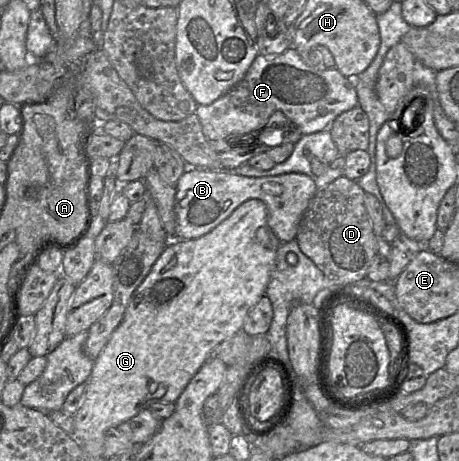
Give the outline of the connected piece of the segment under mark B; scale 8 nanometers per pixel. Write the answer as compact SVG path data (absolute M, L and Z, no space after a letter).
M188 167L185 172L181 175L179 178L177 185L176 185L176 194L175 194L175 205L174 205L174 211L176 214L176 229L175 229L175 236L170 238L176 238L176 239L195 239L198 238L212 229L214 229L216 226L218 226L223 220L225 220L238 206L240 206L243 202L249 199L260 199L262 200L267 208L267 221L268 225L276 235L276 237L279 239L281 243L283 242L290 242L293 239L296 239L297 232L298 232L298 226L301 221L301 218L303 216L303 213L308 207L308 204L310 200L314 197L317 187L314 183L314 181L307 175L302 173L285 173L281 175L276 176L265 176L265 177L248 177L248 176L242 176L240 174L235 173L233 170L210 170L210 169L203 169L203 168L197 168L197 167Z

